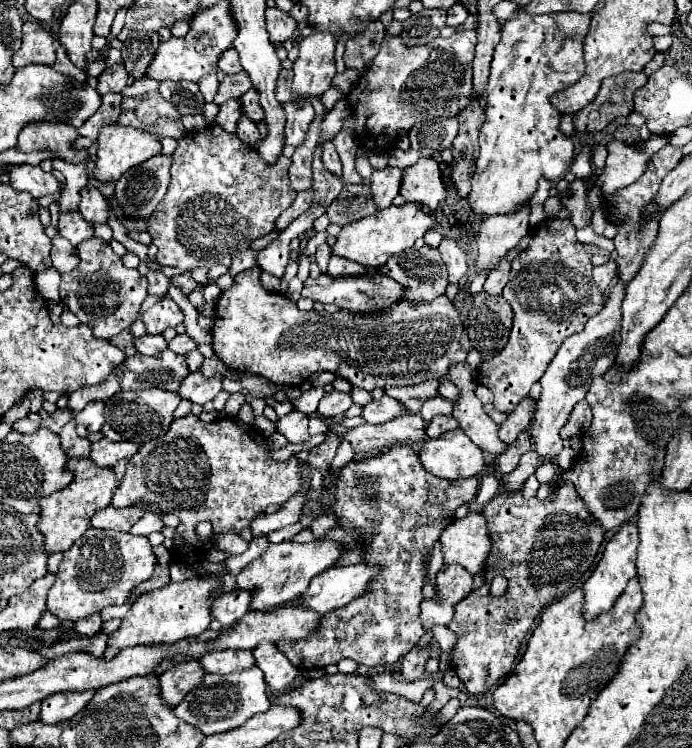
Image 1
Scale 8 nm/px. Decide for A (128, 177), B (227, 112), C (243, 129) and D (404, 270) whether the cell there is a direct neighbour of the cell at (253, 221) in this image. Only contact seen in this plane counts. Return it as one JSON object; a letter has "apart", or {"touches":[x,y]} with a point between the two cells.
{"A":{"touches":[167,187]},"B":{"touches":[224,129]},"C":{"touches":[242,141]},"D":"apart"}

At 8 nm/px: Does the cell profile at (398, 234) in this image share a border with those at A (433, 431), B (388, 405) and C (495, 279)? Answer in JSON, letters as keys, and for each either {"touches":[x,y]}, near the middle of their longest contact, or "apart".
{"A":"apart","B":"apart","C":"apart"}

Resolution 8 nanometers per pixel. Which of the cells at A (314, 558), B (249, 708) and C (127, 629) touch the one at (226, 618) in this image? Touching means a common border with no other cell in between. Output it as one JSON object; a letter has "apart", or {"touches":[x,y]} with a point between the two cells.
{"A":{"touches":[249,591]},"B":"apart","C":{"touches":[212,605]}}

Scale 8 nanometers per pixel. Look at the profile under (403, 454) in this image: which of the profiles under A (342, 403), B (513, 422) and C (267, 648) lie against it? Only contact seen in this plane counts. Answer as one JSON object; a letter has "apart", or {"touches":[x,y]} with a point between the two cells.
{"A":"apart","B":"apart","C":{"touches":[287,658]}}

